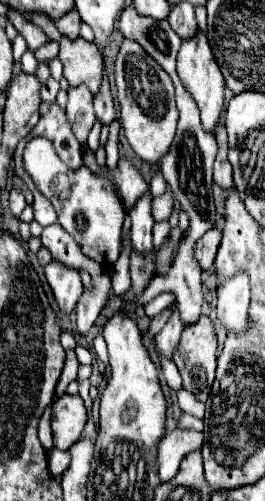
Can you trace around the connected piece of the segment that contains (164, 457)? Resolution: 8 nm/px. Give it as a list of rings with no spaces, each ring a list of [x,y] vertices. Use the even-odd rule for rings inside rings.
[[[193,430],[169,432],[157,448],[157,468],[162,482],[171,481],[179,471],[180,463],[191,452],[201,448],[203,434]]]

